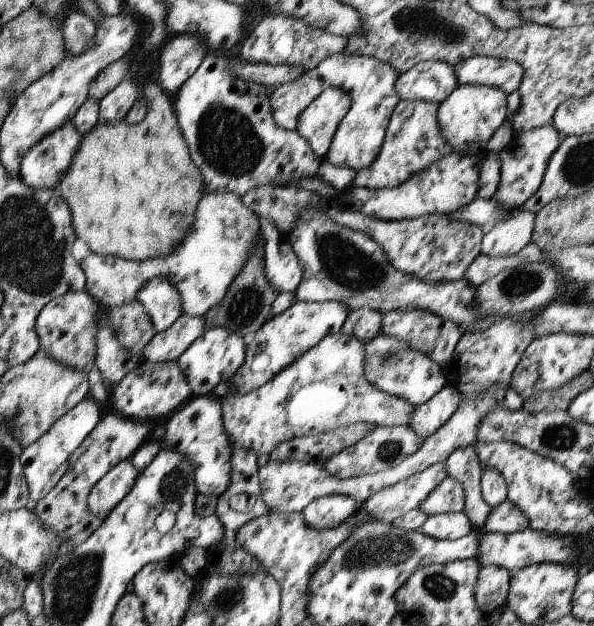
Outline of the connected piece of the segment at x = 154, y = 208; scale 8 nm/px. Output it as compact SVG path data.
M148 73L140 76L147 108L144 119L134 125L126 121L105 126L98 123L89 134L82 136L74 164L58 185L58 191L70 206L76 237L87 243L94 254L133 262L168 257L191 232L204 191L202 173L192 159L168 93Z

